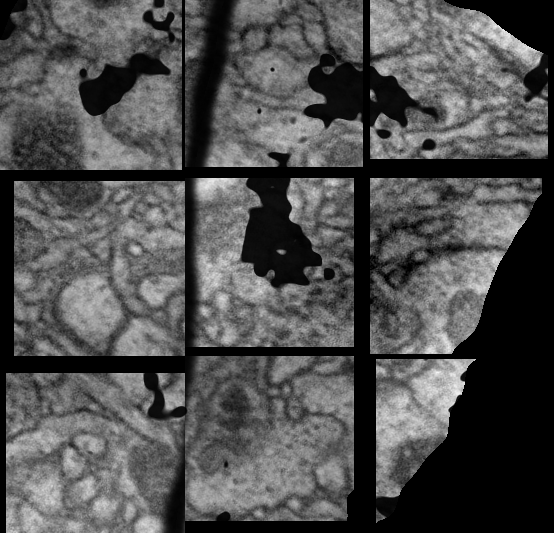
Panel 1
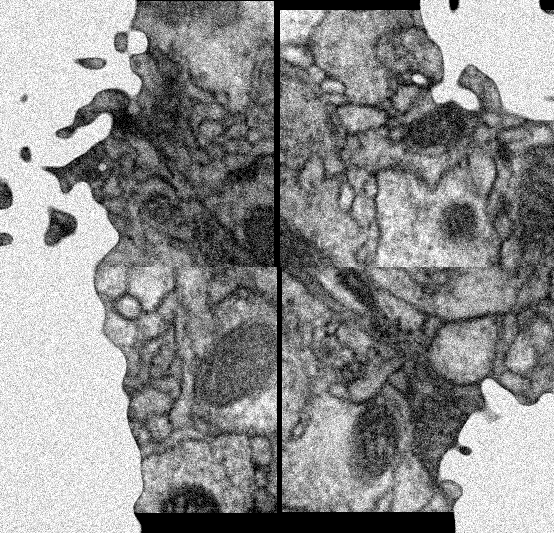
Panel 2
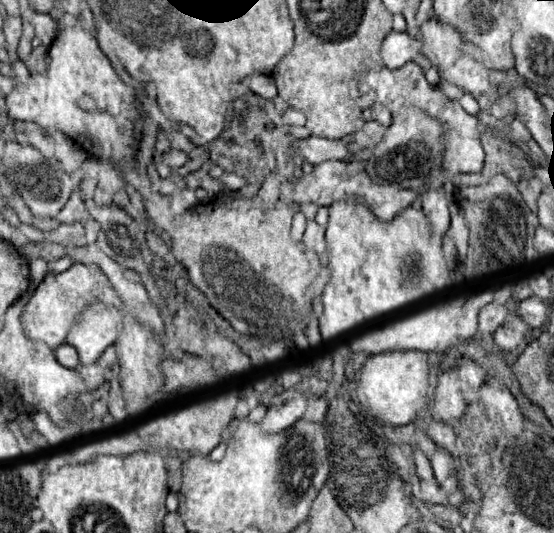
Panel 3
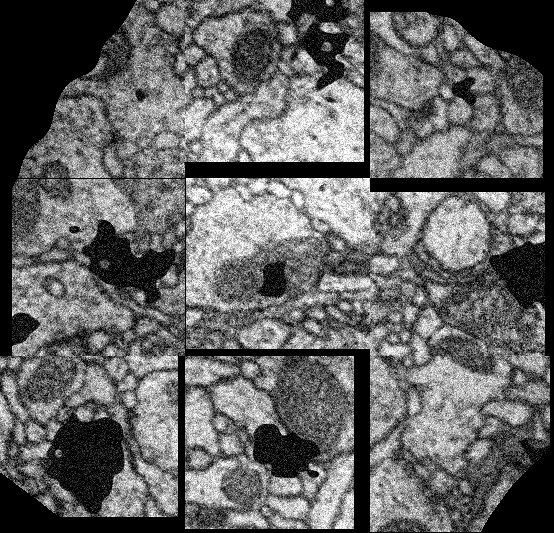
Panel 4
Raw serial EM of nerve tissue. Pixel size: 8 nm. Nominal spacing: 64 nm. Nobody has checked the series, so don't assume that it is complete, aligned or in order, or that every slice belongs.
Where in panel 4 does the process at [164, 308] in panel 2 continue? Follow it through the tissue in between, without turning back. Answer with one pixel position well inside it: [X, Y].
[222, 424]

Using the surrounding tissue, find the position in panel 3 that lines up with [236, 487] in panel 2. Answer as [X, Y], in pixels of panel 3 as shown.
[146, 510]

